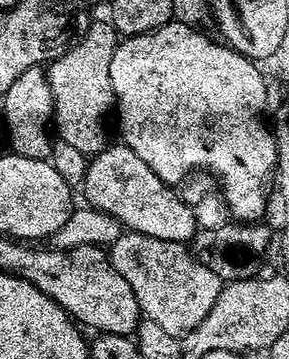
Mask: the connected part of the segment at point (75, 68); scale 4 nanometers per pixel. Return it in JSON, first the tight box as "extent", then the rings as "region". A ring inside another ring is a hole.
{"extent":[47,23,119,157],"region":[[[93,23],[74,47],[66,46],[65,52],[47,67],[56,138],[67,141],[67,145],[75,145],[75,149],[87,157],[98,155],[111,143],[109,118],[114,118],[117,102],[111,85],[111,57],[118,42],[119,36],[112,23]]]}

